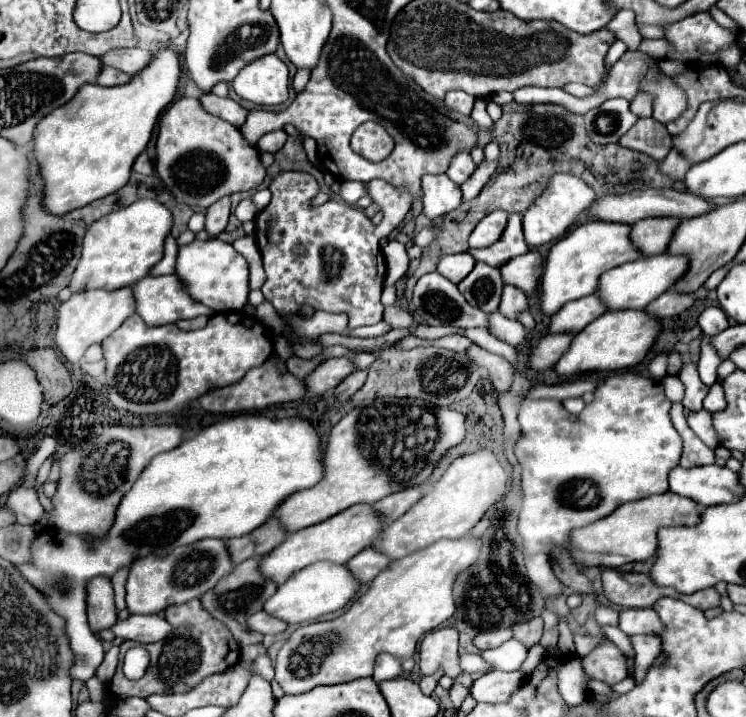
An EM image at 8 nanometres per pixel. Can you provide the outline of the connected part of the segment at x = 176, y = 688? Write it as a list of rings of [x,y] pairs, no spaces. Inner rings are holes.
[[[199,600],[185,602],[179,606],[169,606],[165,610],[165,614],[167,614],[167,620],[171,620],[171,624],[177,626],[175,632],[161,642],[145,644],[145,648],[151,652],[151,666],[143,678],[139,678],[139,680],[123,678],[123,670],[121,670],[123,658],[119,660],[115,678],[109,684],[109,690],[113,692],[113,696],[117,696],[117,698],[131,698],[131,696],[147,698],[155,692],[159,692],[159,694],[187,692],[187,690],[191,690],[191,686],[197,686],[199,680],[203,680],[205,676],[223,672],[227,666],[233,666],[235,662],[239,662],[241,648],[235,642],[233,634],[227,630],[227,626],[223,626],[207,610],[203,610]]]

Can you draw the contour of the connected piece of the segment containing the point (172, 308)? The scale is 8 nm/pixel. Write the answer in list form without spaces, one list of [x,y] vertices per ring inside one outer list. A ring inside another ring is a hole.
[[[175,274],[159,276],[159,278],[145,276],[139,282],[135,282],[131,286],[131,290],[133,290],[133,298],[135,298],[135,314],[139,314],[147,326],[175,324],[177,320],[195,318],[195,316],[201,316],[201,314],[205,314],[205,316],[213,314],[207,306],[195,302],[185,290],[181,290],[181,282],[179,282],[179,278]]]

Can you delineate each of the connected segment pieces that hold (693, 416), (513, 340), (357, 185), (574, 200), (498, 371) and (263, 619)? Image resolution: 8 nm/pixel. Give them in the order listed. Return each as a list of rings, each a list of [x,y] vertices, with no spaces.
[[[699,410],[699,412],[691,412],[687,418],[691,430],[709,446],[709,448],[717,448],[719,446],[719,436],[711,424],[711,412],[707,410]]]
[[[495,312],[495,314],[489,314],[489,332],[493,336],[497,336],[499,340],[511,344],[511,346],[517,346],[523,342],[527,330],[523,328],[521,322],[517,320],[509,320],[505,318],[501,312]]]
[[[341,182],[341,198],[351,206],[367,194],[367,182]]]
[[[555,174],[551,178],[547,190],[525,210],[523,214],[523,232],[525,232],[525,242],[529,246],[543,246],[551,240],[561,238],[579,218],[587,214],[591,204],[595,202],[595,192],[579,178],[571,174]]]
[[[471,344],[465,354],[471,358],[471,362],[475,362],[479,368],[487,368],[487,376],[493,378],[493,384],[499,392],[505,392],[509,386],[511,386],[511,380],[513,380],[513,368],[511,364],[503,358],[503,356],[497,356],[493,352],[487,352],[485,348],[477,346],[477,344]]]
[[[255,612],[247,618],[247,626],[249,626],[249,630],[261,632],[261,634],[279,634],[279,632],[285,632],[285,628],[289,624],[275,620],[265,612]]]

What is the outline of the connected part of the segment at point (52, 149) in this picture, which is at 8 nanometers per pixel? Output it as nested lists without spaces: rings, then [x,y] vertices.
[[[161,48],[151,64],[141,70],[141,74],[133,76],[129,84],[123,86],[99,86],[99,84],[85,84],[71,102],[65,106],[49,112],[37,126],[33,134],[33,156],[39,164],[39,172],[43,178],[43,210],[49,214],[63,216],[71,210],[83,208],[99,198],[113,194],[115,190],[123,188],[129,180],[131,166],[135,158],[147,148],[153,126],[161,114],[161,110],[173,100],[179,80],[179,54],[173,48]]]

